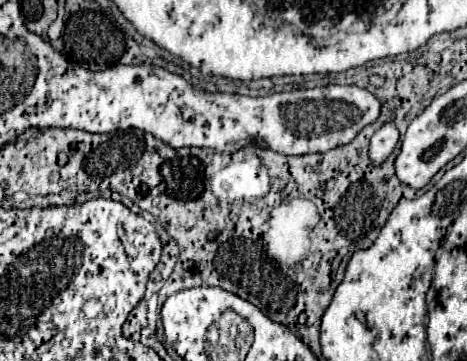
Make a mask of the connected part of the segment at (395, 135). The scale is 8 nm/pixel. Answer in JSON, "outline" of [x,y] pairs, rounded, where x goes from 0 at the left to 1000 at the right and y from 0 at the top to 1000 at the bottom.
{"outline":[[[827,338],[814,360],[801,366],[797,388],[792,388],[792,443],[797,454],[818,454],[827,443],[827,432],[844,416],[848,393],[857,382],[857,366],[848,355],[848,343]]]}

